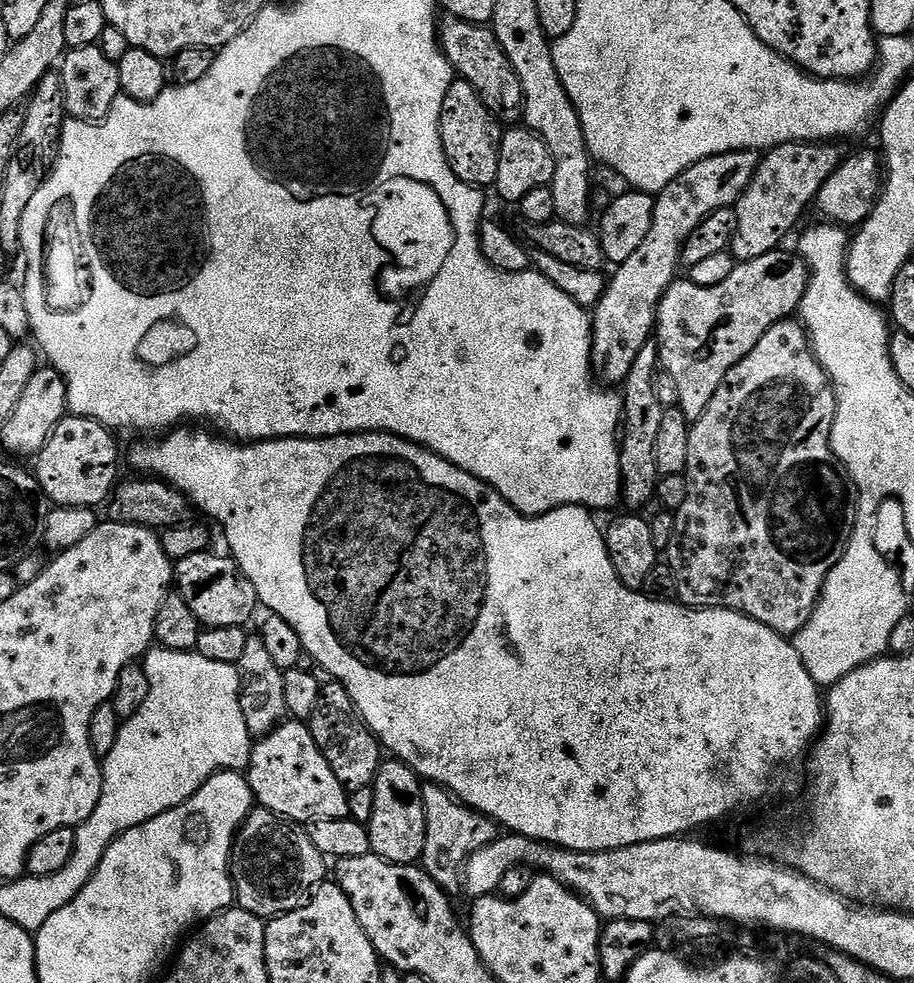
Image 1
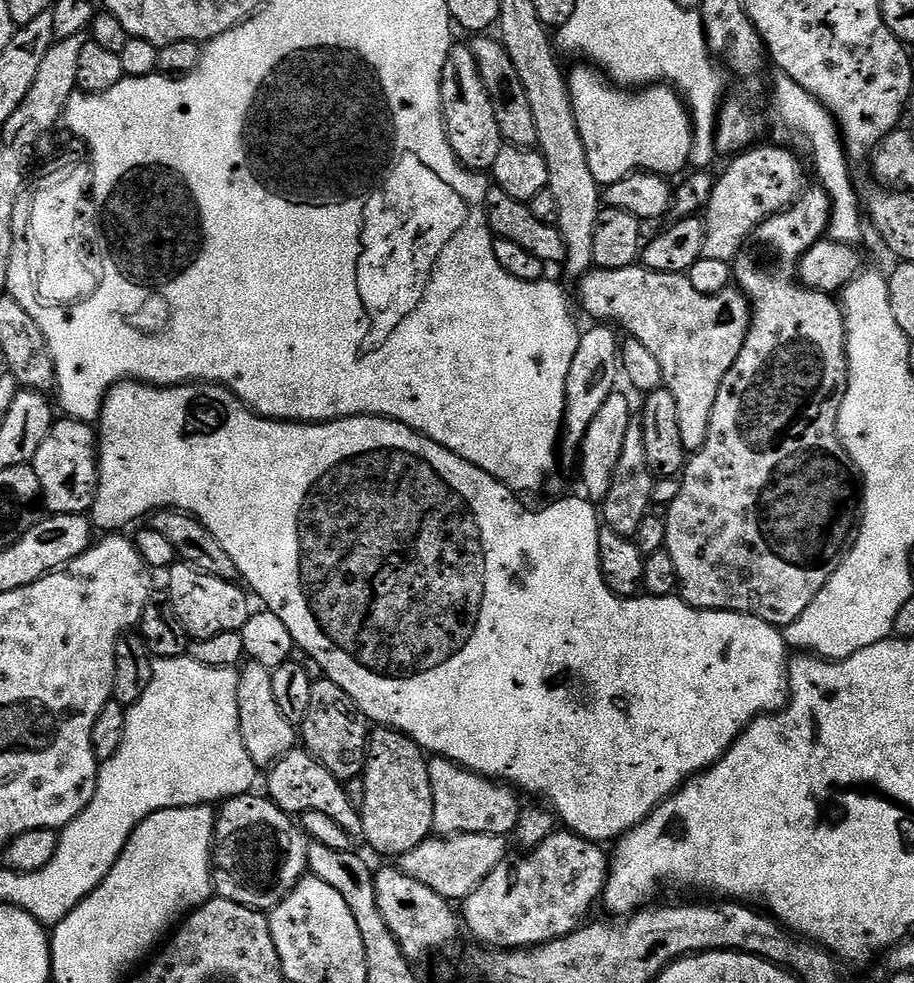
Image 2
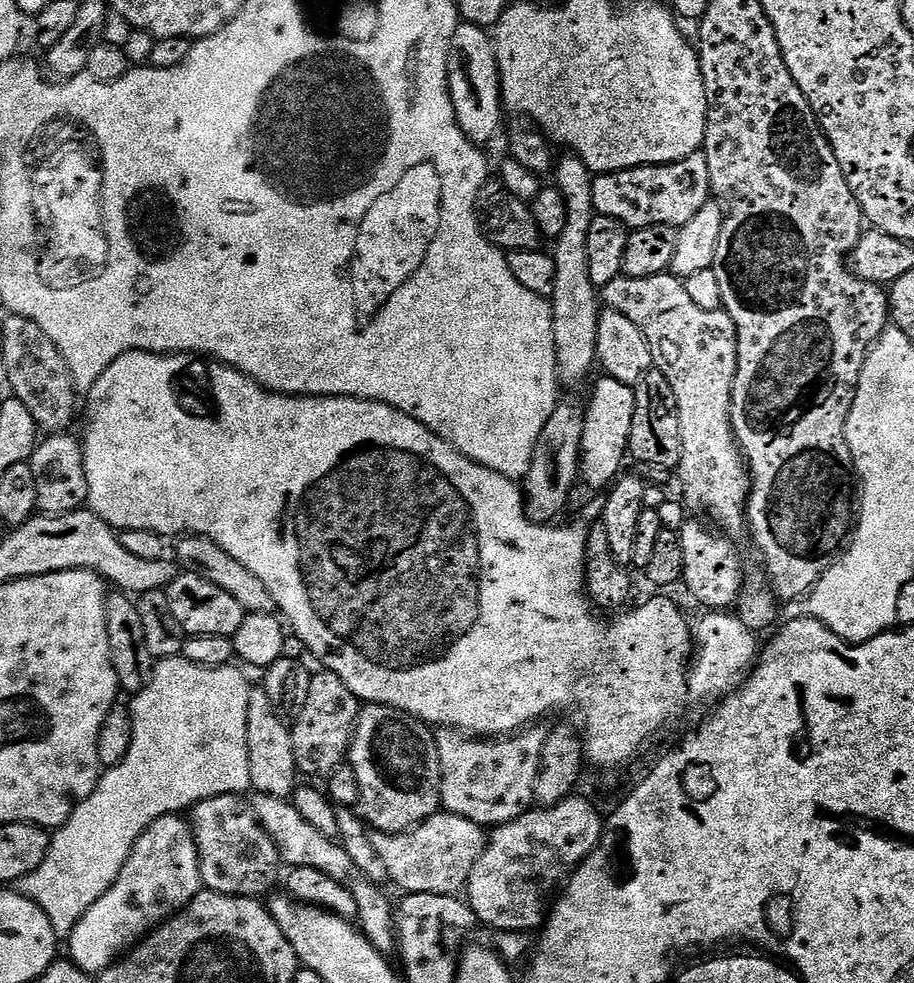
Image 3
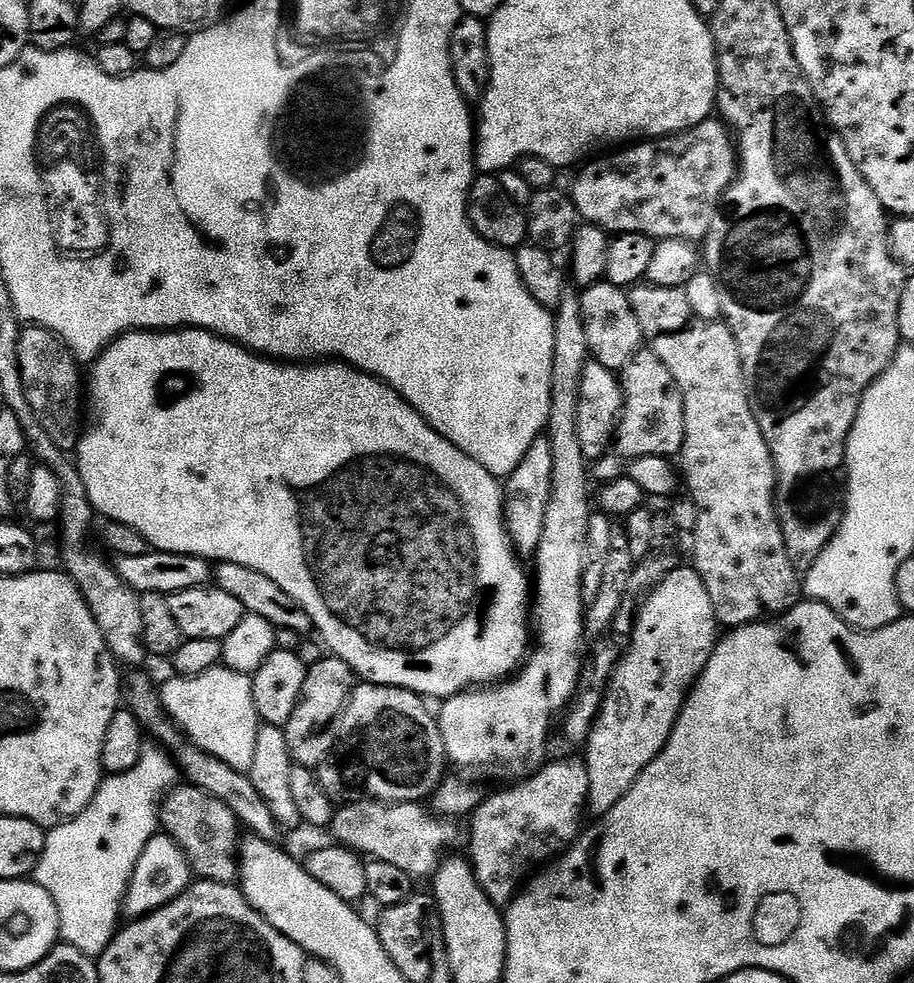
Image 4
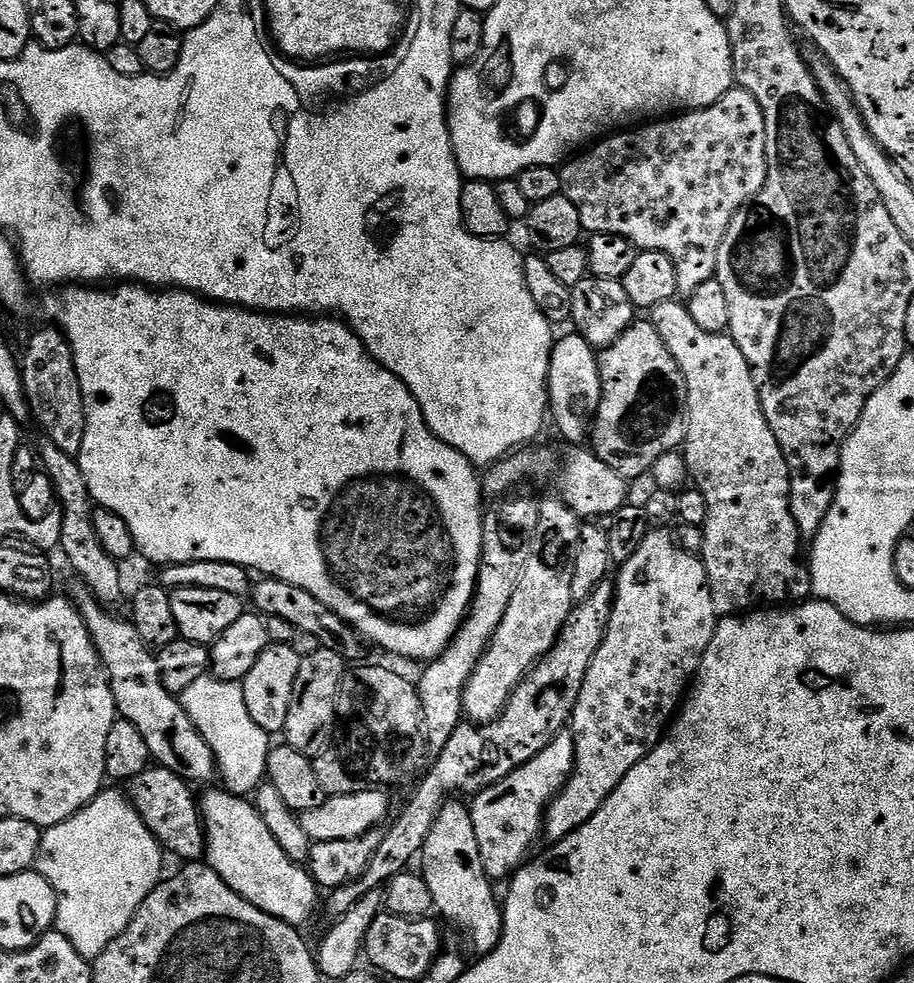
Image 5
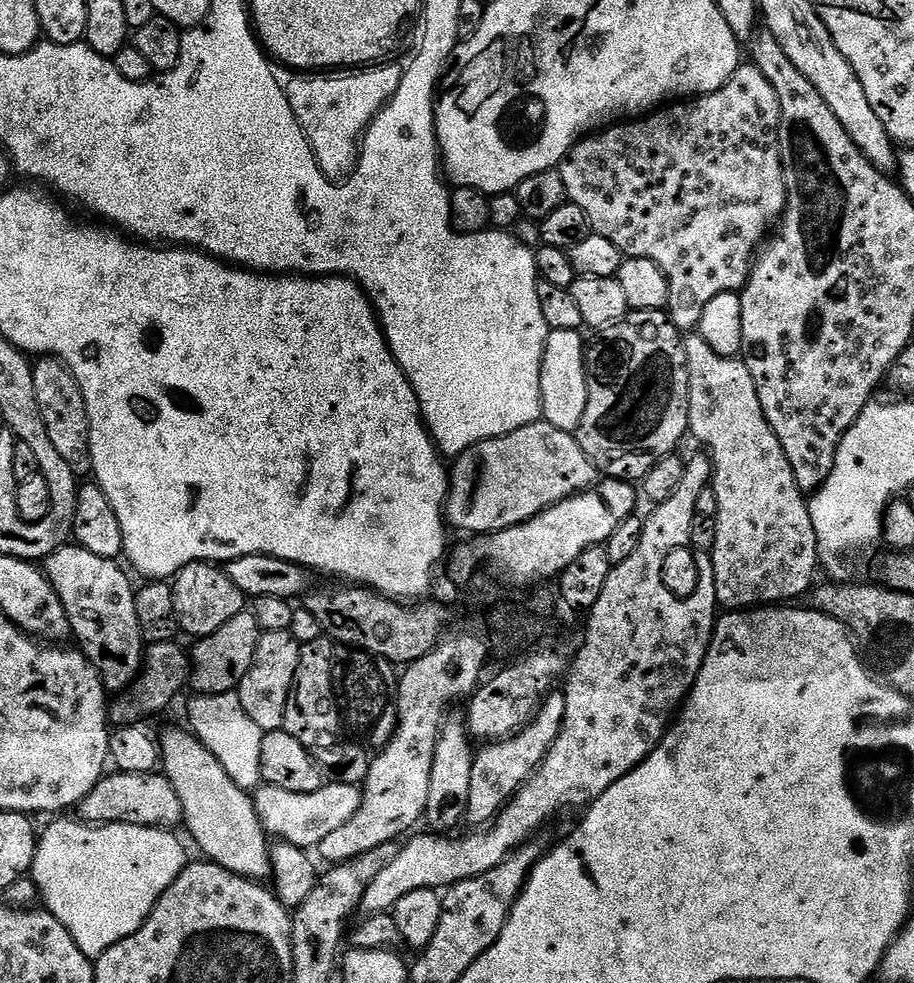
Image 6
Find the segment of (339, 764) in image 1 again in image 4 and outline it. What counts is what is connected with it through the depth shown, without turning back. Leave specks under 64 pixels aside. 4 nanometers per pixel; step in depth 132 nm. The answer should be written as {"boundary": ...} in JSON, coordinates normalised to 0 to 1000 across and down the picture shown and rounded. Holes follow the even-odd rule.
{"boundary":[[[356,666],[356,671],[340,672],[337,675],[335,694],[330,694],[330,706],[317,734],[310,740],[313,747],[313,759],[317,759],[317,771],[321,778],[345,783],[363,768],[363,760],[370,757],[369,737],[376,727],[376,719],[385,708],[385,701],[392,695],[392,689],[379,673],[368,667]]]}

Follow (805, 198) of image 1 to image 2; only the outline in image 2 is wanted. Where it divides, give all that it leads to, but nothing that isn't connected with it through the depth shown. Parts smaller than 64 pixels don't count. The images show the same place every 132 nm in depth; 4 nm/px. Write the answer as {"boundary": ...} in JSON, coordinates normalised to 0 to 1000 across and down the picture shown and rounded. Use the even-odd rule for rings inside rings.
{"boundary":[[[824,149],[802,158],[796,172],[782,180],[779,196],[768,213],[770,226],[770,258],[772,262],[786,262],[798,267],[805,263],[810,251],[818,245],[818,239],[835,224],[841,224],[865,212],[882,194],[880,171],[875,163],[862,151],[851,149]]]}

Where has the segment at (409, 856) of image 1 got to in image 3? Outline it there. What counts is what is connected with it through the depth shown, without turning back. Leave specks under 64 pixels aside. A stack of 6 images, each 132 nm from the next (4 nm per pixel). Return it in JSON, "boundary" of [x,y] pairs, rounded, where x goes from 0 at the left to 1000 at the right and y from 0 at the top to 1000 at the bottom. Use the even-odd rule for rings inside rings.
{"boundary":[[[398,716],[393,730],[389,731],[389,742],[385,744],[380,776],[385,777],[387,787],[392,787],[392,826],[404,843],[412,846],[445,846],[482,825],[481,776],[477,750],[474,742],[463,732],[421,716]]]}

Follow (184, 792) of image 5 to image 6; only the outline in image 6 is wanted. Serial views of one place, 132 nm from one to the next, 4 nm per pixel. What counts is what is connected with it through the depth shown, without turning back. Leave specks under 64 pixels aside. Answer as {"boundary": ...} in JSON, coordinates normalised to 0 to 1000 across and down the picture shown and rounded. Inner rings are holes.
{"boundary":[[[174,784],[160,787],[115,787],[90,812],[85,819],[86,833],[93,838],[141,838],[142,840],[160,840],[188,844],[201,833],[199,816],[195,816],[195,807],[190,800]]]}

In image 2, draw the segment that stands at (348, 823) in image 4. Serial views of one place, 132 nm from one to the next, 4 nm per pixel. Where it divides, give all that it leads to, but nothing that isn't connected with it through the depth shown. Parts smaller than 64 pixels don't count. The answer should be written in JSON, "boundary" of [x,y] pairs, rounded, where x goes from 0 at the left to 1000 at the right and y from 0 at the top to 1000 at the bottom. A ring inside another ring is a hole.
{"boundary":[[[523,848],[522,850],[488,850],[463,855],[453,865],[437,872],[435,882],[449,893],[470,901],[475,909],[491,918],[507,918],[530,894],[557,870],[557,856],[550,850]]]}

